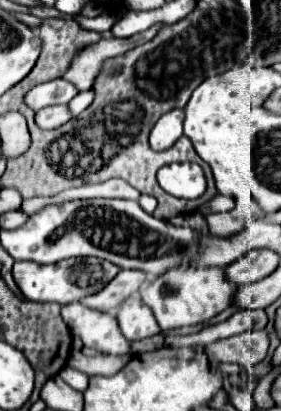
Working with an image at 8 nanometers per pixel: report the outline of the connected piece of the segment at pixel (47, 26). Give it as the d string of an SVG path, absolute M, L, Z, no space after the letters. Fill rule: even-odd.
M46 18L42 22L42 26L38 28L38 36L42 38L42 52L40 52L40 58L36 62L36 66L32 68L30 76L26 76L24 80L20 80L16 86L20 86L22 94L26 94L30 88L34 88L36 84L42 84L42 82L48 82L48 80L54 80L58 76L62 76L62 70L66 70L70 66L70 60L74 58L76 50L78 48L84 48L86 44L92 44L92 42L98 42L100 40L100 34L94 32L94 30L84 30L74 18Z

